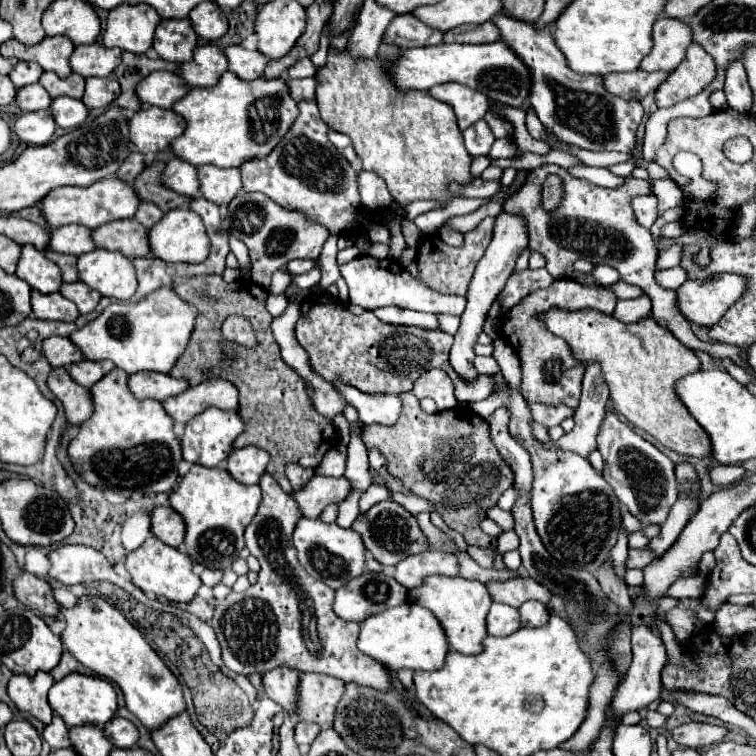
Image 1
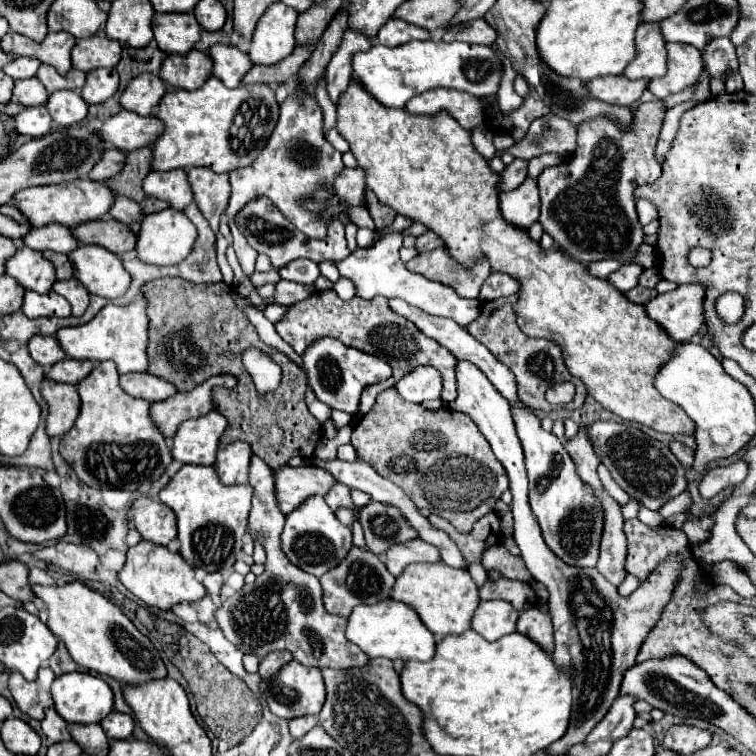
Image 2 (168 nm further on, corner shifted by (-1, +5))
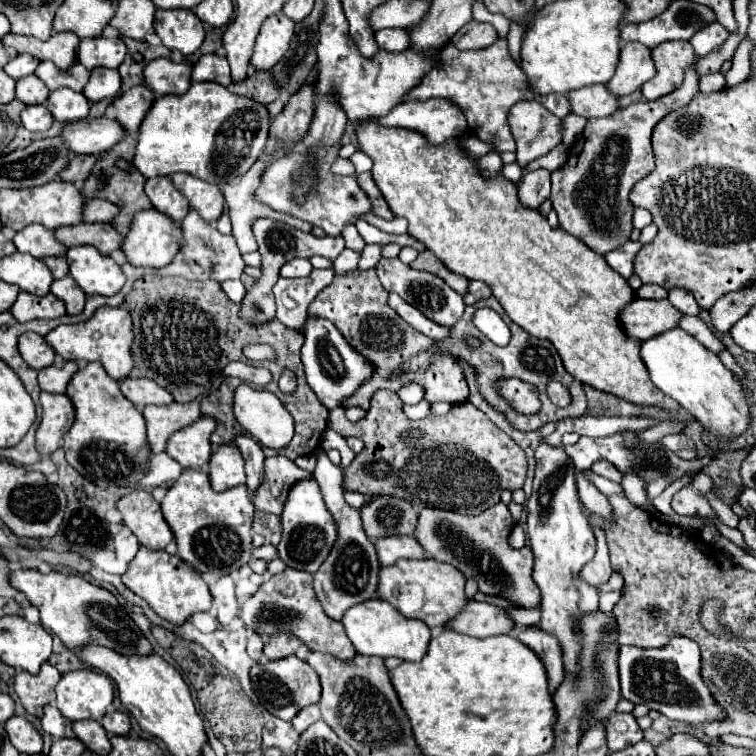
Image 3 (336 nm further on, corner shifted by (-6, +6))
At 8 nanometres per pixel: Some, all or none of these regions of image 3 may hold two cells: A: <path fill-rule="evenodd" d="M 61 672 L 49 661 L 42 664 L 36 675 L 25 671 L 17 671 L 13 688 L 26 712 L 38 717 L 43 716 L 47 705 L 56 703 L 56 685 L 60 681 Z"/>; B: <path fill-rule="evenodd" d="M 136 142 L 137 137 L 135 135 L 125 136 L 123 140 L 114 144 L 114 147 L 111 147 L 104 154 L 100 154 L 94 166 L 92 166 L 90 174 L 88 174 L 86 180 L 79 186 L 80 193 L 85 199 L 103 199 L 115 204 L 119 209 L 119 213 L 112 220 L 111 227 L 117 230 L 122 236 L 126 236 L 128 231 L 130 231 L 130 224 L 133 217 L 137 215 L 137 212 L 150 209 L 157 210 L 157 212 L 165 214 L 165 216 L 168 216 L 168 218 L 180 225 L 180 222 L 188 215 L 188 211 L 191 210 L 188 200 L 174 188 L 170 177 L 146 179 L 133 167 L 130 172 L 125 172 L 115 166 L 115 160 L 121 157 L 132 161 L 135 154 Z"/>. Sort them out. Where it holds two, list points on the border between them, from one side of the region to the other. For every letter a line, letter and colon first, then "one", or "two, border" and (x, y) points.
A: one
B: two, border (146, 179), (143, 189), (153, 208)

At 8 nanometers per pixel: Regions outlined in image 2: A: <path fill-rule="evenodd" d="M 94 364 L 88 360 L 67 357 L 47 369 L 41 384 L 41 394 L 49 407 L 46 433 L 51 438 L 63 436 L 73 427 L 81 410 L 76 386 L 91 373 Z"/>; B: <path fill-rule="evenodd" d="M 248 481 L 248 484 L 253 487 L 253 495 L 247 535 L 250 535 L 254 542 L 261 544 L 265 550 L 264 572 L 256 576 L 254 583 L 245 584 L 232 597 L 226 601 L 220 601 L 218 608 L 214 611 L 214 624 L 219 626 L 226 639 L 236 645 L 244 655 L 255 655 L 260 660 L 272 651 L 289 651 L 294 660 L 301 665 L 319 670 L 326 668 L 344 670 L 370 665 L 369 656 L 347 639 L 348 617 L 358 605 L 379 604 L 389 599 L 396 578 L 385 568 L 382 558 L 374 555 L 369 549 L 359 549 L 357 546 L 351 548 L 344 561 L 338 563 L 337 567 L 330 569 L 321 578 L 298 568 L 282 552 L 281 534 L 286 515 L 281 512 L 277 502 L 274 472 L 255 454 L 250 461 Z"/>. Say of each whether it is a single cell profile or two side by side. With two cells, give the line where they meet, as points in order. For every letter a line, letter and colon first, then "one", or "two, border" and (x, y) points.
A: two, border (45, 376), (52, 380), (75, 386)
B: two, border (319, 578), (324, 607), (331, 613), (347, 618)

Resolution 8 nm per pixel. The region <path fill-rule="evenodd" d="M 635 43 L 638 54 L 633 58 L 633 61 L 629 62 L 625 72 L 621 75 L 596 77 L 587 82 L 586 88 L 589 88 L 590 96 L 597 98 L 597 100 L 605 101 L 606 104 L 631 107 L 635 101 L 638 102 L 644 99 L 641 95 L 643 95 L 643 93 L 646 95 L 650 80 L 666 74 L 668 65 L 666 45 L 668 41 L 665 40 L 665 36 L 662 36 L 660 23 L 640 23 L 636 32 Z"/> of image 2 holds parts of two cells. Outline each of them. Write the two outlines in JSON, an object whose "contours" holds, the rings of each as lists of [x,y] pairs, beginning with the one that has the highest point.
{"contours":[[[[642,22],[638,25],[635,43],[638,54],[629,62],[625,75],[629,79],[656,79],[666,74],[668,53],[665,36],[662,36],[660,23]]],[[[625,75],[596,77],[587,82],[590,96],[606,104],[631,107],[633,103],[643,100],[646,95],[649,79],[629,79]]]]}

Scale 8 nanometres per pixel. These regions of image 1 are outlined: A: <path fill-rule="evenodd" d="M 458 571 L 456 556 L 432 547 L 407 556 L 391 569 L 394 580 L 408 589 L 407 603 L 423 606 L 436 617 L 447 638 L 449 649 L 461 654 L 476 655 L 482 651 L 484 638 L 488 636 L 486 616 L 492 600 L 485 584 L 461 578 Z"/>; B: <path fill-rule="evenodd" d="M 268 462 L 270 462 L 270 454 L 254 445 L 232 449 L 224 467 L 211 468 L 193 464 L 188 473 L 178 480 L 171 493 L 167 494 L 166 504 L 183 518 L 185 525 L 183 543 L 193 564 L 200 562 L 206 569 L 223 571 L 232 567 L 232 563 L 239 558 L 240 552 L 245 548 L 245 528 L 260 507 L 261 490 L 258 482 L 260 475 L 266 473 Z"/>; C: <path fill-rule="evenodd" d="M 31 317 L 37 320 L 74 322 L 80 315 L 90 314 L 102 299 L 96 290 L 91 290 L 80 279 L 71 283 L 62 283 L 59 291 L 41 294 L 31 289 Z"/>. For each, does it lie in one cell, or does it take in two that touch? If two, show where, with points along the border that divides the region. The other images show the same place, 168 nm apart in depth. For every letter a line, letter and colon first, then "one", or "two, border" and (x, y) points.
A: two, border (457, 576), (433, 573), (428, 575), (416, 587), (408, 590)
B: two, border (224, 467), (241, 484), (257, 484)
C: two, border (58, 291), (70, 300), (81, 314)

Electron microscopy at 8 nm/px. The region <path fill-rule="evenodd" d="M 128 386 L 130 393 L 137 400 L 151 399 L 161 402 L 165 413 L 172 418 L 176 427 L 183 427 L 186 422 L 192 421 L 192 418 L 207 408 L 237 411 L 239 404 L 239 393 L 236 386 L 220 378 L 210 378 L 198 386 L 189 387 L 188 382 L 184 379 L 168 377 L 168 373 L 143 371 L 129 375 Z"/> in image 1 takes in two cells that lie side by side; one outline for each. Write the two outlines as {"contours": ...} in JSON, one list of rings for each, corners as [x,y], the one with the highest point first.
{"contours":[[[[143,371],[129,375],[130,393],[137,400],[156,400],[164,403],[189,388],[188,382],[182,378],[168,377],[168,373]]],[[[210,378],[198,386],[189,387],[162,403],[165,413],[176,427],[183,427],[197,414],[215,407],[222,411],[237,411],[239,393],[236,386],[220,378]]]]}

